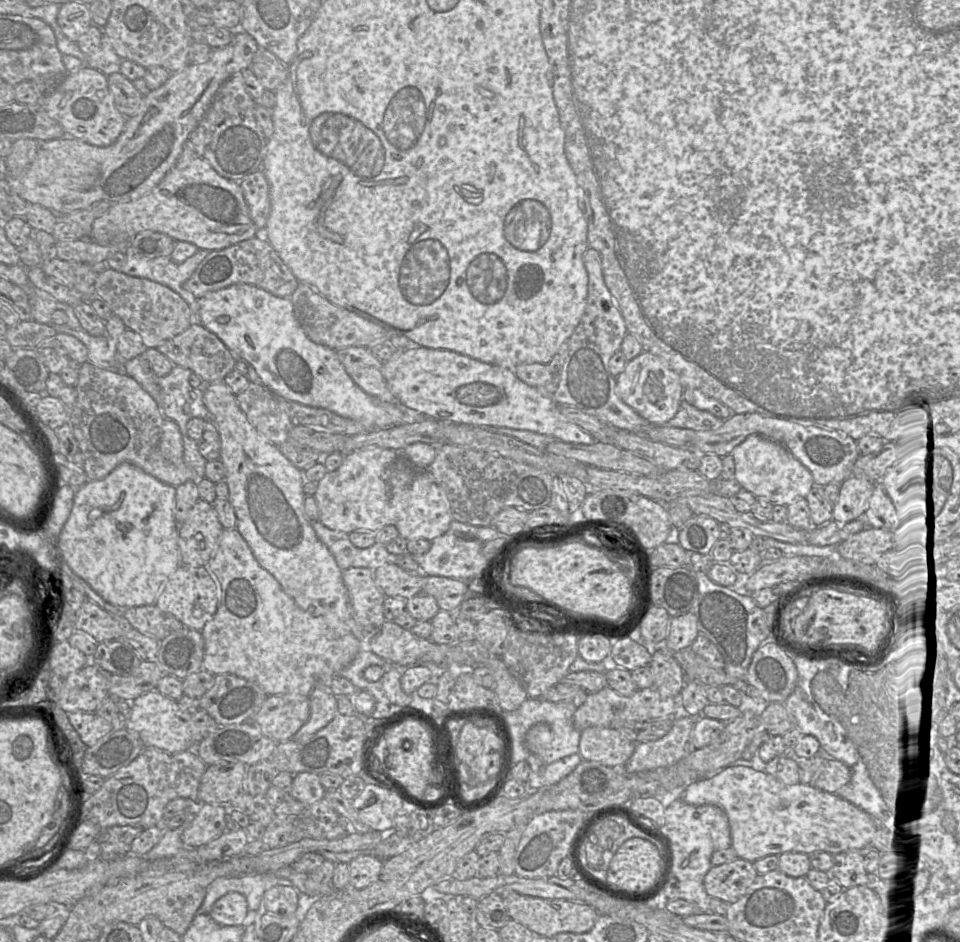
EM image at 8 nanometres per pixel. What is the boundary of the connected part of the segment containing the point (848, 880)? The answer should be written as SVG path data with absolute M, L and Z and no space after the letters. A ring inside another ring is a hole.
M867 848L848 850L834 855L830 877L844 888L866 884L868 872L865 868Z

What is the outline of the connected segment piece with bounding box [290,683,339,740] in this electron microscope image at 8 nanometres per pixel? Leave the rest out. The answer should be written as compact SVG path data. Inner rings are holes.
M318 683L308 699L309 719L290 740L302 740L311 736L328 725L339 714L337 697L323 684Z

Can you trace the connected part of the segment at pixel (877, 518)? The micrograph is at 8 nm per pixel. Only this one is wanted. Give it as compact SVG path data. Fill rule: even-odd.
M881 481L876 482L868 509L861 519L864 519L869 527L874 528L896 530L903 527L896 508Z

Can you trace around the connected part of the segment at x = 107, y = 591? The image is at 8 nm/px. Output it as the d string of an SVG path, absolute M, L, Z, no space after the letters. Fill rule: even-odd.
M131 463L120 464L102 479L88 481L75 494L70 515L58 536L58 549L61 556L75 574L84 579L101 597L113 605L126 609L155 604L165 583L181 565L178 546L178 523L174 517L175 494L176 487L158 480Z

